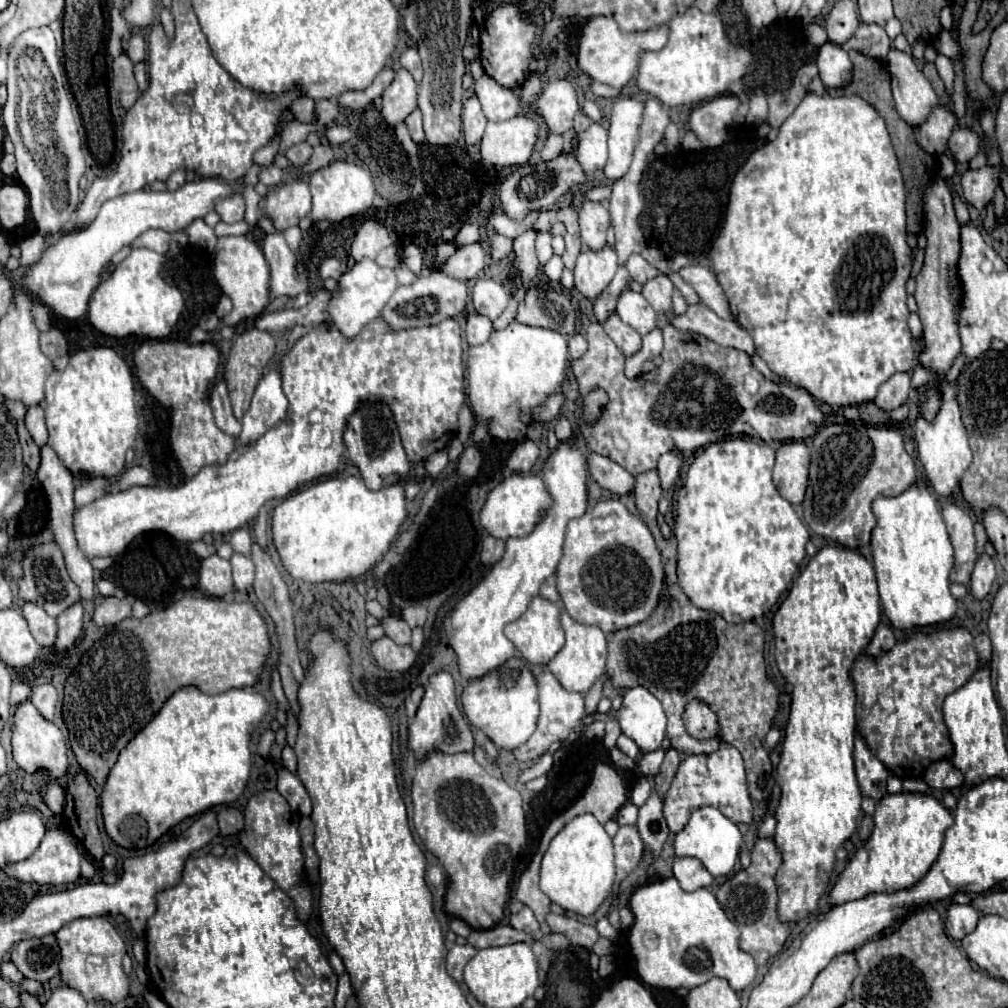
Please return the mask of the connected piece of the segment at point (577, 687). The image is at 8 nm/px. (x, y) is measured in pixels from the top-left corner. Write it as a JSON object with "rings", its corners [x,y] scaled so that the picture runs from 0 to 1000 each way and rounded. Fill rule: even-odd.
{"rings":[[[563,606],[557,608],[557,620],[561,626],[561,642],[547,654],[547,658],[543,658],[543,664],[551,670],[551,674],[555,674],[555,678],[563,684],[563,686],[570,686],[570,688],[580,688],[584,686],[590,676],[600,668],[600,654],[602,654],[602,632],[594,622],[586,622],[586,620],[576,620],[572,616],[568,616]]]}

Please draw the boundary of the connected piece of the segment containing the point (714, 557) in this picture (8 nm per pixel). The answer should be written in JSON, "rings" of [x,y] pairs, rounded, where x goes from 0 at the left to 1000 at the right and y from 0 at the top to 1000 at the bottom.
{"rings":[[[727,434],[705,439],[689,451],[682,475],[672,493],[670,533],[672,533],[672,574],[676,586],[697,606],[715,610],[721,618],[737,618],[759,610],[785,580],[793,559],[799,553],[803,527],[791,513],[787,501],[779,497],[765,477],[769,447],[743,434]]]}

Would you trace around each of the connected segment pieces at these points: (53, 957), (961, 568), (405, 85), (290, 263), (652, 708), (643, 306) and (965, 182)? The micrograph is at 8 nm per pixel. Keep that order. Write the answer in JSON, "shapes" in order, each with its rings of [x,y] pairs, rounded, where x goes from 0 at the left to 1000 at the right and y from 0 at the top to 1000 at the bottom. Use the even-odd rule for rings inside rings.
{"shapes":[[[[55,928],[25,932],[11,941],[11,953],[23,965],[23,969],[41,975],[59,965],[59,949]]],[[[941,499],[936,503],[936,517],[939,521],[943,541],[947,545],[947,561],[943,566],[943,576],[959,580],[965,561],[969,557],[965,515],[951,501]]],[[[392,64],[392,78],[380,90],[380,116],[386,124],[400,120],[414,106],[414,82],[408,72],[396,64]]],[[[265,231],[261,251],[269,271],[269,293],[293,295],[297,291],[293,277],[293,251],[287,247],[279,231]]],[[[628,682],[618,689],[614,719],[638,747],[646,747],[658,739],[662,711],[650,689],[646,689],[640,682]]],[[[620,287],[616,291],[612,313],[616,313],[616,316],[626,322],[634,332],[640,332],[652,324],[652,311],[648,309],[648,305],[642,301],[642,297],[638,297],[636,291],[630,291],[626,287]]],[[[977,164],[973,168],[961,168],[955,176],[953,176],[953,184],[955,184],[955,195],[959,201],[963,201],[965,205],[969,205],[971,209],[977,207],[985,195],[987,189],[993,182],[993,170],[997,170],[995,164],[987,166],[987,164]]]]}

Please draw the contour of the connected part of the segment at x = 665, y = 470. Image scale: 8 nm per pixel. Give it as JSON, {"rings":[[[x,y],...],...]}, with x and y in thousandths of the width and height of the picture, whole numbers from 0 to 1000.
{"rings":[[[660,449],[654,453],[652,467],[654,467],[658,487],[664,487],[670,481],[670,477],[674,475],[674,463],[676,463],[676,453],[668,449]]]}

